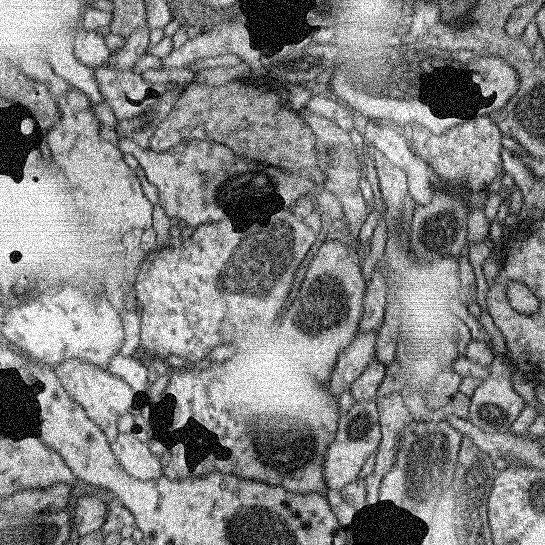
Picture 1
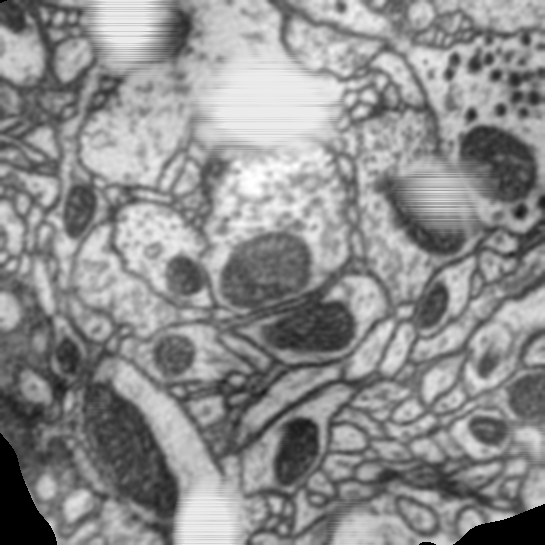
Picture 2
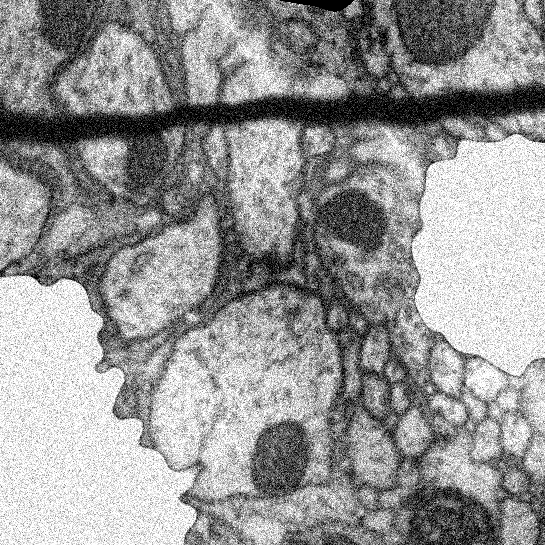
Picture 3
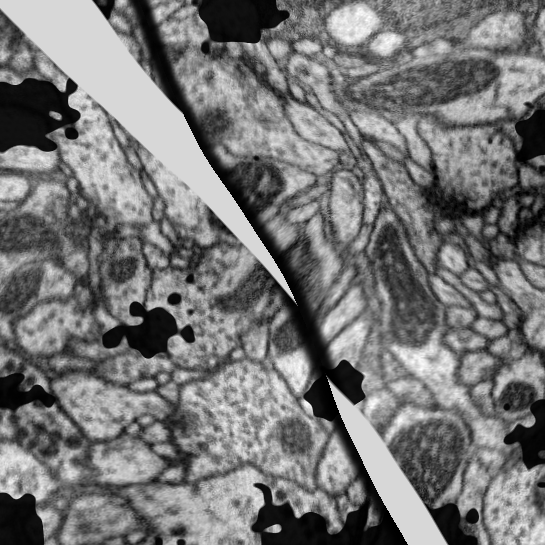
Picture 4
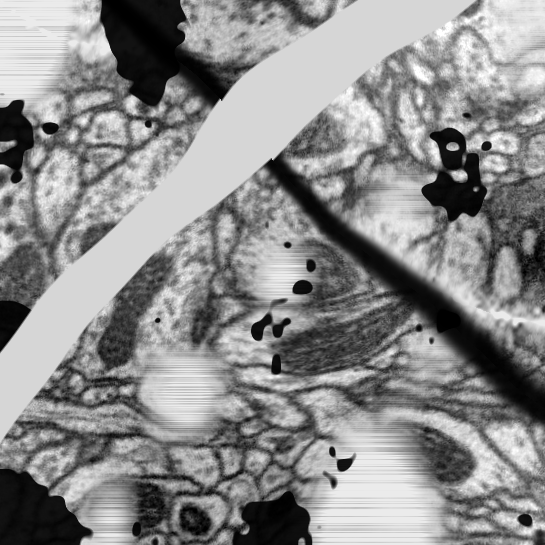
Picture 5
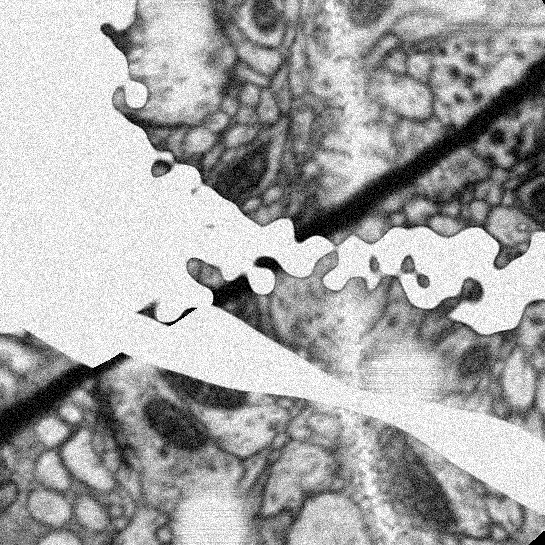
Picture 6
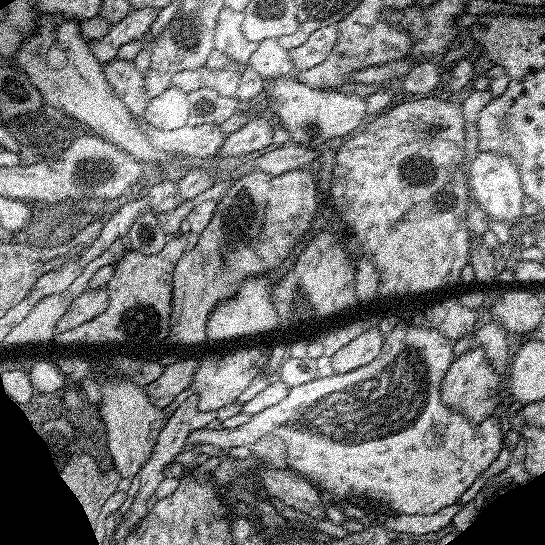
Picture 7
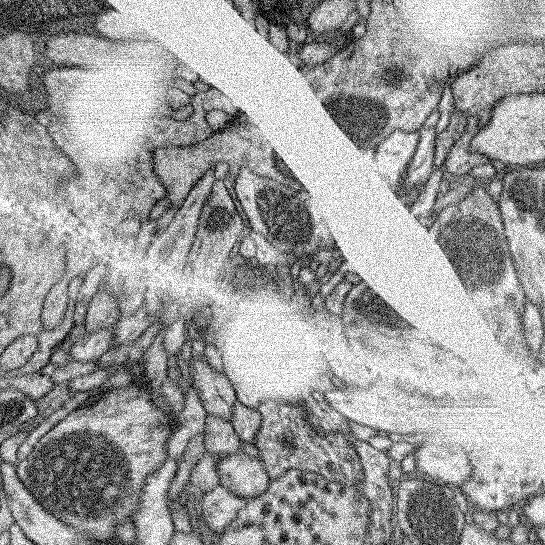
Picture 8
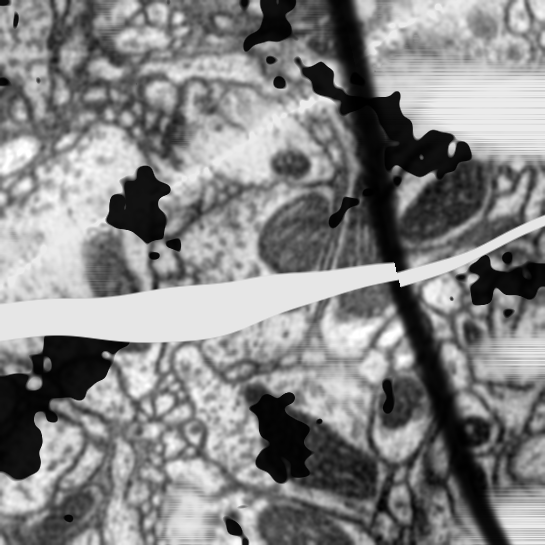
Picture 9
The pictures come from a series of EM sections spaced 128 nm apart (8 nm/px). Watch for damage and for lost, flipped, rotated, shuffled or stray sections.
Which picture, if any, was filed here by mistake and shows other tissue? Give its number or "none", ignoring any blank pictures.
3

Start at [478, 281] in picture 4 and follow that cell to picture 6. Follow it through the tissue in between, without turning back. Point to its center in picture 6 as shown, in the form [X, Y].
[217, 121]

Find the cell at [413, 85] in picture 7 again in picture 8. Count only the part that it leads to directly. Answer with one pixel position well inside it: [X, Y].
[203, 477]

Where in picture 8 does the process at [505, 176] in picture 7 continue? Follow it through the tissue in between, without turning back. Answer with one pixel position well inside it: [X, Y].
[441, 461]

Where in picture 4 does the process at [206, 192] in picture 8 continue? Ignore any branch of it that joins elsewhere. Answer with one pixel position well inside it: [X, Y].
[403, 281]

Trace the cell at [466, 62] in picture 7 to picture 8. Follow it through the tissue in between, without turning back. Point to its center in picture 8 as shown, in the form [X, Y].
[220, 507]

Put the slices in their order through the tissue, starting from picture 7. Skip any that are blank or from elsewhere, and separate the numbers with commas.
7, 5, 9, 2, 1, 4, 6, 8

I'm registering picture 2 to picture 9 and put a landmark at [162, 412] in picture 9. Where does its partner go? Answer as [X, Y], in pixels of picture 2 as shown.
[359, 93]

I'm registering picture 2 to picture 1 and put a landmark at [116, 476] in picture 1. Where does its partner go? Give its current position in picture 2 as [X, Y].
[398, 42]

